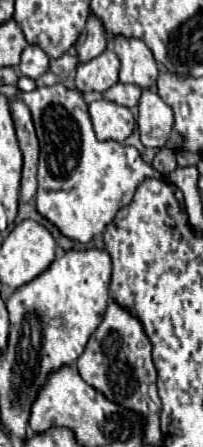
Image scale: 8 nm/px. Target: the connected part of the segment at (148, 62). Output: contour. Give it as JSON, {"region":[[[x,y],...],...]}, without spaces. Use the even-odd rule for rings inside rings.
{"region":[[[115,35],[111,39],[111,49],[121,61],[119,81],[133,83],[139,87],[153,87],[157,79],[157,63],[153,59],[151,49],[141,39],[127,39],[123,35]]]}

